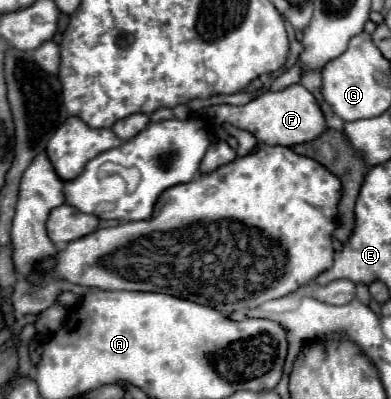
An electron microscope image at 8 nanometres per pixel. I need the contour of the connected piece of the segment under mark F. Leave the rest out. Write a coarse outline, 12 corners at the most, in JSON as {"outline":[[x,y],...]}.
{"outline":[[301,84],[245,106],[211,106],[215,124],[261,144],[295,146],[327,128]]}

